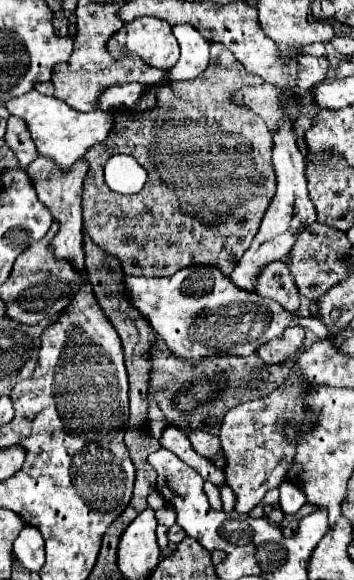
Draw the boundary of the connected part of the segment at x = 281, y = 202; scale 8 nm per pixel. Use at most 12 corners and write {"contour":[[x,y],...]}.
{"contour":[[294,90],[274,130],[276,194],[260,230],[230,274],[254,290],[258,272],[292,250],[316,222],[306,154],[292,124]]}

